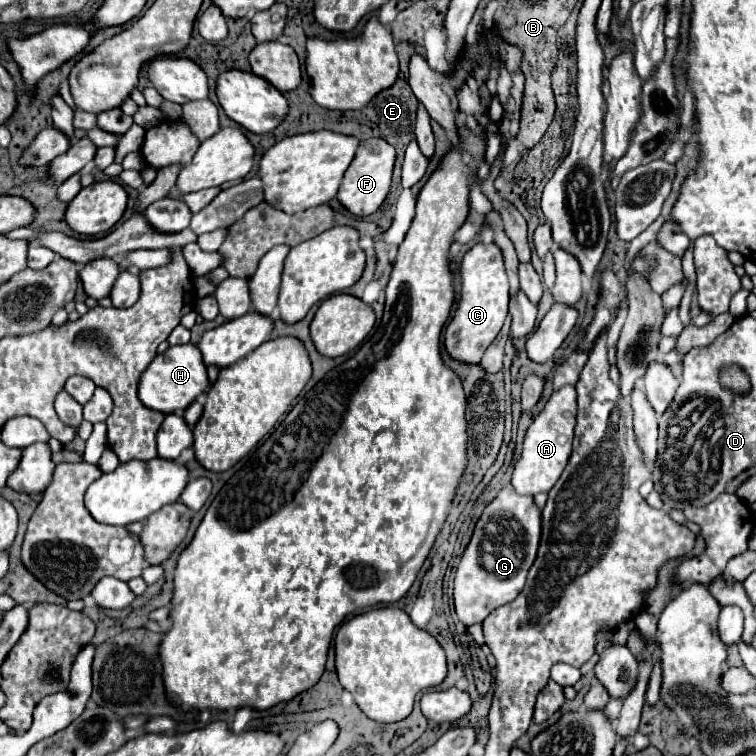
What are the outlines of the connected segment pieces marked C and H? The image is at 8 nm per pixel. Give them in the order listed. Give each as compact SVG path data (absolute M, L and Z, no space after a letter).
M477 241L475 247L471 247L461 263L461 295L457 301L457 309L453 319L447 325L445 331L445 347L451 357L465 361L465 363L479 363L485 349L491 345L491 341L497 337L497 333L503 327L503 321L507 317L507 305L509 305L509 281L505 273L505 261L503 261L503 251L495 243L481 243Z
M195 343L175 345L175 347L169 347L165 353L157 355L151 361L151 365L143 371L143 377L139 381L139 397L147 403L147 407L153 407L163 413L183 411L207 389L209 389L207 367L203 363L203 355L201 355L199 347Z

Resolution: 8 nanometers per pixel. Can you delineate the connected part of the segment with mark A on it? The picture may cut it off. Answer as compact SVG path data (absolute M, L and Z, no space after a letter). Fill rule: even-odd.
M565 385L551 395L543 411L529 425L525 443L523 443L523 453L521 453L521 459L515 463L513 481L511 481L513 489L519 495L549 493L551 487L557 483L571 455L575 415L577 415L577 391L573 385Z

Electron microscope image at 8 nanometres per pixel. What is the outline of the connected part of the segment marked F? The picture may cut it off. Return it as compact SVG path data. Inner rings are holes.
M371 137L371 139L361 141L353 163L345 171L345 177L343 177L343 183L339 187L337 199L353 215L363 217L363 215L375 213L381 207L381 203L385 201L387 193L389 193L391 177L393 177L393 165L395 165L395 147L393 145L389 145L385 139L379 139L379 137Z

